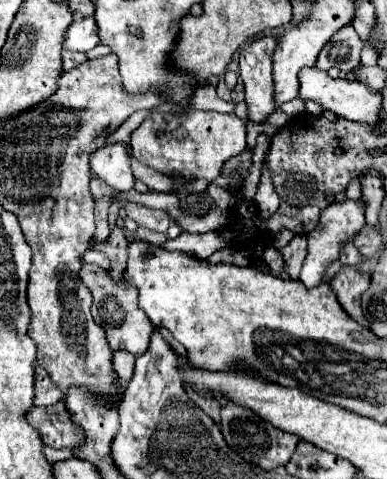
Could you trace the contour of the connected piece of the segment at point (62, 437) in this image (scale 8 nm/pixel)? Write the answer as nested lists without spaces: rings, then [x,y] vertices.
[[[63,399],[49,407],[31,407],[27,421],[41,431],[43,443],[53,449],[75,449],[83,445],[85,433],[71,419]]]

